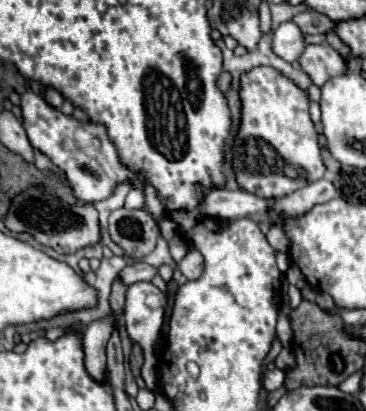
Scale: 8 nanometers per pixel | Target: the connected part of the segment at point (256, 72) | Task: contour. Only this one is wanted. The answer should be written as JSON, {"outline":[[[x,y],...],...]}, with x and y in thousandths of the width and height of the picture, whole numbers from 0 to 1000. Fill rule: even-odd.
{"outline":[[[691,163],[653,192],[658,299],[637,348],[637,416],[648,450],[713,484],[801,470],[888,421],[872,328],[844,280],[844,231],[806,197],[746,163]]]}

